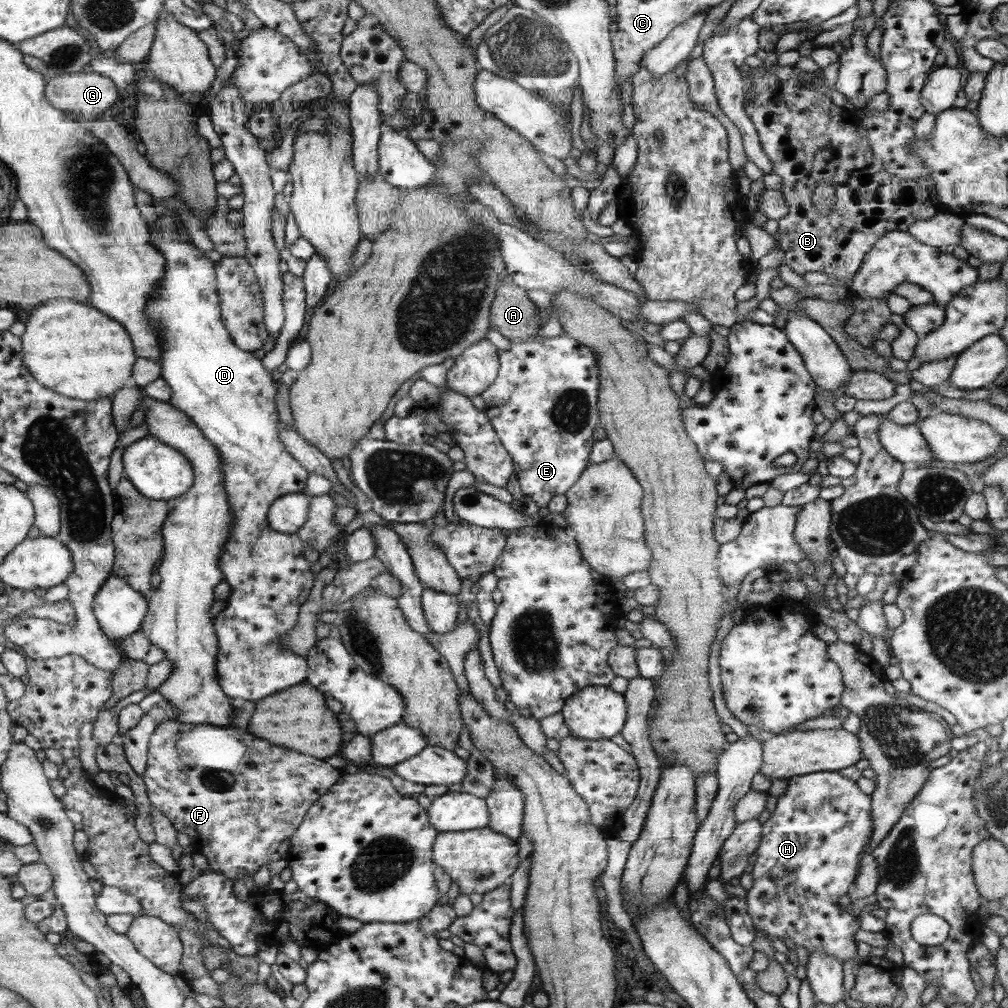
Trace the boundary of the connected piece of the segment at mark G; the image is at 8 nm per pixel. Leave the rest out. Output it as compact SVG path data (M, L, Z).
M90 69L84 73L58 74L56 76L51 73L45 81L46 98L55 107L74 113L76 118L83 122L107 117L112 106L116 104L118 99L121 99L117 86L114 86L114 82L110 78Z

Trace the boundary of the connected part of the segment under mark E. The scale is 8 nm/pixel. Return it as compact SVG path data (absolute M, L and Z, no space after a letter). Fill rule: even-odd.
M565 333L552 338L540 338L535 340L519 340L510 341L510 349L506 351L499 350L499 369L495 376L494 382L479 395L484 399L483 413L488 417L490 424L493 426L494 432L500 437L501 443L512 457L515 475L517 476L520 488L524 496L530 497L538 507L546 507L550 500L559 495L566 495L569 490L580 480L581 474L592 463L590 459L593 445L596 443L594 436L595 429L600 425L600 374L598 374L599 366L597 365L597 356L590 350L589 346L570 338Z

